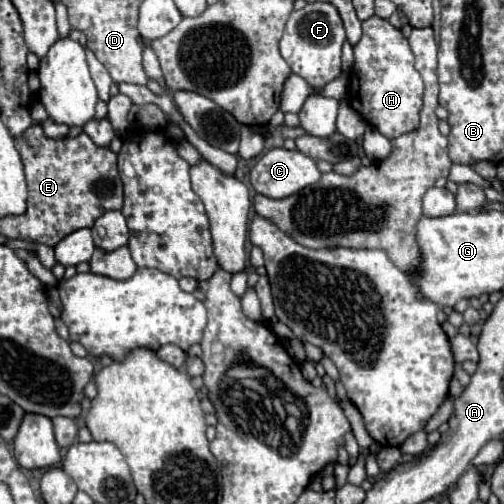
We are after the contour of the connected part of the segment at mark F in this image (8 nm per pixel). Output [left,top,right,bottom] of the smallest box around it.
[280,3,346,85]

